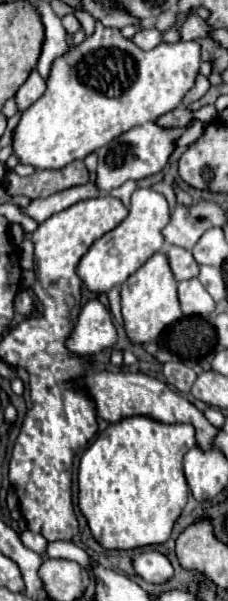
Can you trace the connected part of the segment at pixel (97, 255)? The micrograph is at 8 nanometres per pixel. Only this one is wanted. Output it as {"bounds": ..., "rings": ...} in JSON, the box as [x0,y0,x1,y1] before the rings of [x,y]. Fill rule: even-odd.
{"bounds":[78,188,170,294],"rings":[[[138,188],[132,194],[132,204],[128,216],[118,224],[114,230],[98,238],[86,256],[78,264],[78,276],[82,278],[84,286],[96,294],[108,292],[114,286],[120,286],[130,274],[134,274],[148,258],[164,246],[162,228],[170,222],[170,208],[166,198],[152,190],[152,188]]]}

